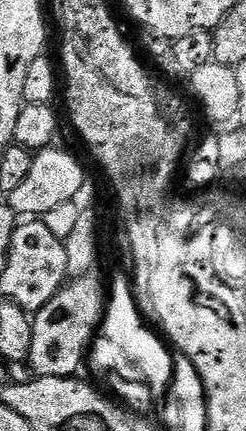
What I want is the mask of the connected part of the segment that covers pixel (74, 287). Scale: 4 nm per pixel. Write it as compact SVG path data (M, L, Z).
M84 275L74 278L63 286L59 293L33 317L33 347L29 358L32 374L35 377L75 377L82 367L83 360L88 360L89 350L100 332L105 316L105 289L99 286L95 275Z

